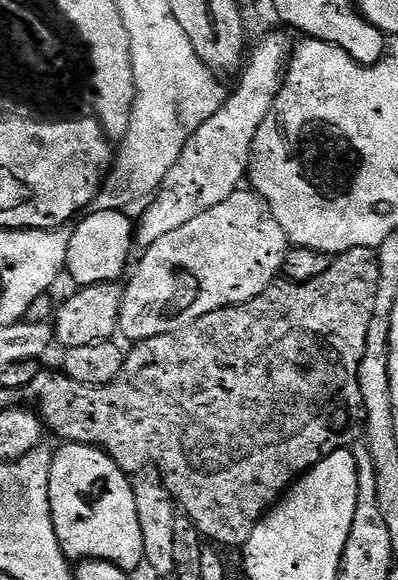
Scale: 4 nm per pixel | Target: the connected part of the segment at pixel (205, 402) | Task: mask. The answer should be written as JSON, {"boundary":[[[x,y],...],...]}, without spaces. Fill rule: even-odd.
{"boundary":[[[372,248],[347,250],[340,253],[330,263],[329,269],[324,274],[319,274],[319,278],[311,278],[311,282],[302,284],[274,282],[267,290],[263,290],[263,294],[251,298],[246,304],[232,304],[220,308],[211,314],[203,314],[203,318],[195,318],[195,322],[179,330],[171,330],[155,338],[136,341],[126,351],[123,370],[119,370],[119,378],[103,386],[87,386],[83,382],[75,382],[61,370],[57,372],[41,370],[23,389],[23,396],[30,400],[28,403],[41,417],[42,425],[48,431],[50,428],[58,436],[58,441],[102,448],[127,474],[144,472],[146,468],[156,468],[165,480],[167,490],[173,495],[174,504],[184,515],[191,517],[206,541],[217,546],[226,544],[229,548],[241,550],[244,549],[255,526],[260,524],[266,512],[293,487],[294,480],[300,480],[306,472],[312,470],[319,462],[323,462],[327,454],[335,454],[335,450],[349,448],[358,443],[363,432],[365,411],[363,394],[359,390],[359,366],[363,362],[363,346],[367,346],[367,329],[371,326],[371,318],[375,314],[375,294],[379,294],[379,262],[376,251]]]}

